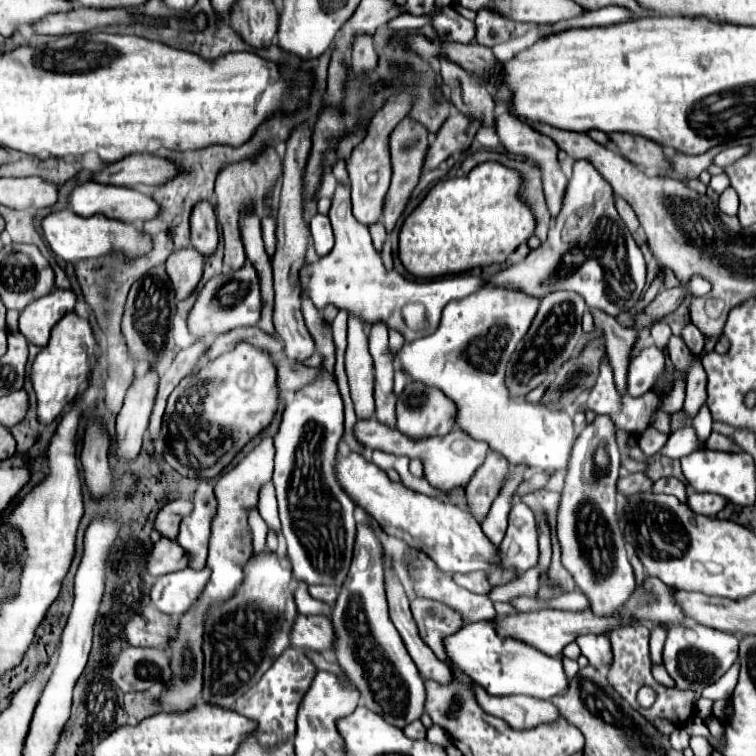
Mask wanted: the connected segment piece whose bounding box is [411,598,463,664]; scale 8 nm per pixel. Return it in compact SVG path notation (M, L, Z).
M417 598L411 604L415 622L419 626L419 634L423 636L425 644L435 652L435 656L447 664L447 652L445 652L445 638L459 632L463 628L463 614L457 612L455 608L427 600L427 598Z

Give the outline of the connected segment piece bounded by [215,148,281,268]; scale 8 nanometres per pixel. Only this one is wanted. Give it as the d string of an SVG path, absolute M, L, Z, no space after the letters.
M263 148L255 160L241 160L237 164L227 164L223 172L219 172L217 182L215 182L215 210L217 210L217 220L223 228L223 240L225 240L225 250L223 250L223 264L229 268L239 268L245 262L245 252L239 236L239 214L245 204L253 204L257 212L261 214L261 200L267 192L275 190L277 178L281 176L281 158L273 148Z

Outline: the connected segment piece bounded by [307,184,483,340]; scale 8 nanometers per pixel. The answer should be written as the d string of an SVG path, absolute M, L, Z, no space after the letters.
M337 184L329 220L335 234L335 246L327 256L311 264L311 280L307 280L307 292L311 292L311 300L315 300L319 308L335 304L339 310L347 310L349 314L361 314L369 326L381 320L387 326L397 328L405 340L415 340L431 334L439 326L441 310L449 302L479 290L479 280L483 278L471 274L407 280L399 272L389 272L373 248L369 230L351 214L351 190L347 184Z

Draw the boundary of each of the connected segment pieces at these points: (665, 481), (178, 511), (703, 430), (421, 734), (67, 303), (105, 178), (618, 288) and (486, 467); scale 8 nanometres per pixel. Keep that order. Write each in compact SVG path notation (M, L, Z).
M661 478L661 480L657 480L657 482L653 484L651 490L657 492L657 494L673 494L673 496L677 496L681 502L687 500L685 486L683 486L683 482L679 482L677 478Z
M175 500L175 502L169 502L165 504L157 518L155 518L155 530L163 536L163 538L169 538L169 540L175 540L177 538L177 532L179 532L179 520L183 516L187 516L187 512L191 512L191 502L183 502L183 500Z
M701 406L701 410L697 412L697 416L693 418L693 426L697 430L697 436L699 440L705 444L705 440L709 438L711 434L711 424L713 424L713 418L711 418L711 412L707 406Z
M419 720L407 724L407 726L403 728L403 732L405 732L409 738L413 738L413 740L421 740L421 738L425 738L425 726L423 726Z
M55 288L47 296L41 296L39 300L31 302L19 316L19 330L21 334L37 344L47 346L51 328L55 322L59 322L67 312L73 312L77 304L77 296L73 290Z
M131 154L119 162L107 164L99 172L93 172L93 180L113 186L159 186L175 174L175 164L167 158L155 154Z
M577 160L563 210L553 222L547 240L519 264L487 276L483 288L505 288L543 298L557 290L571 290L573 286L573 290L583 296L587 308L603 308L603 312L611 316L631 310L643 296L645 260L631 232L621 222L613 198L607 180L603 180L587 160Z
M489 452L483 466L469 480L467 484L467 496L471 496L469 512L477 520L483 520L485 514L489 512L491 502L499 494L503 476L507 476L507 472L509 472L509 466L503 460L503 456L495 456L495 452Z

